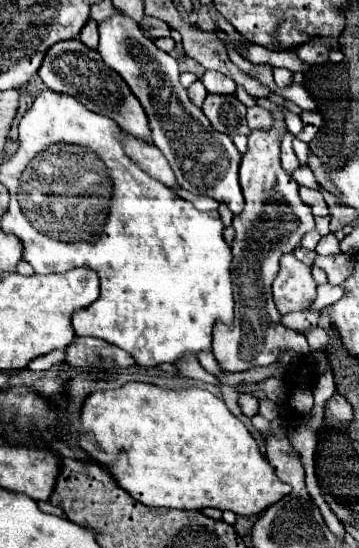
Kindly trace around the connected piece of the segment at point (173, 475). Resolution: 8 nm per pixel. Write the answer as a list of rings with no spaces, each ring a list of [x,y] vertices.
[[[128,383],[120,389],[92,393],[82,409],[80,437],[80,445],[90,457],[102,461],[100,465],[116,477],[116,483],[146,507],[170,507],[182,511],[214,507],[250,517],[266,511],[290,493],[290,487],[276,477],[244,423],[228,411],[222,399],[204,389],[170,391],[148,383]]]

